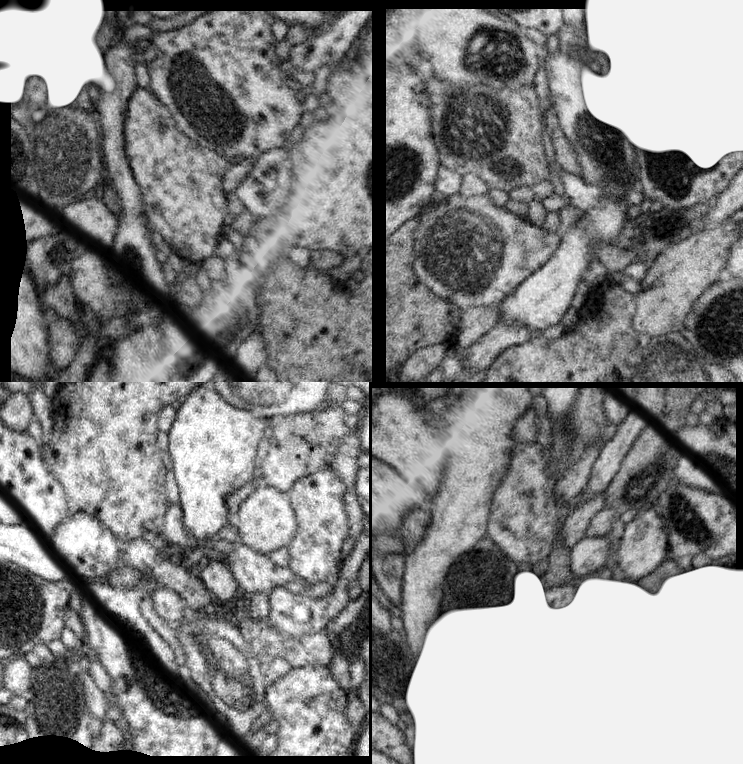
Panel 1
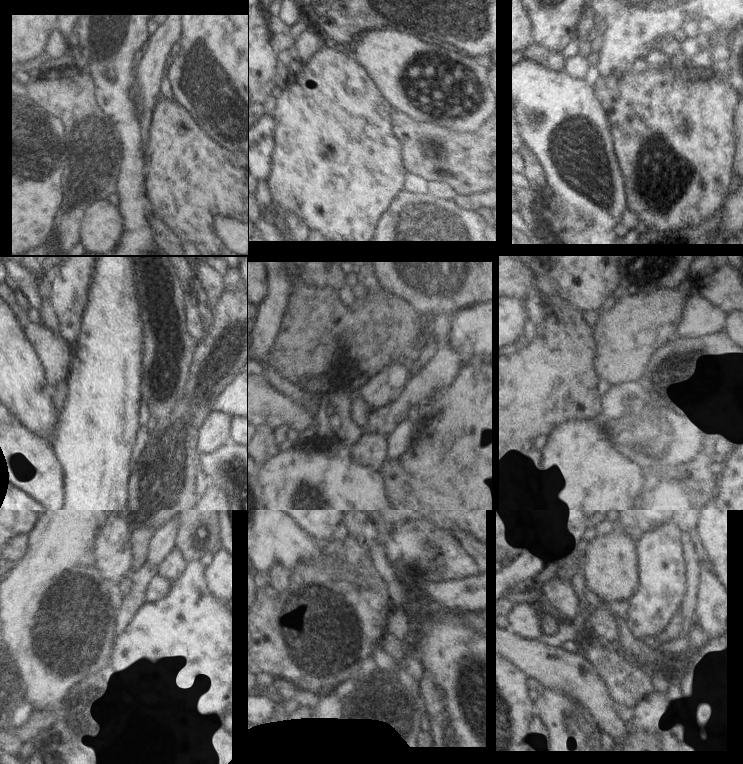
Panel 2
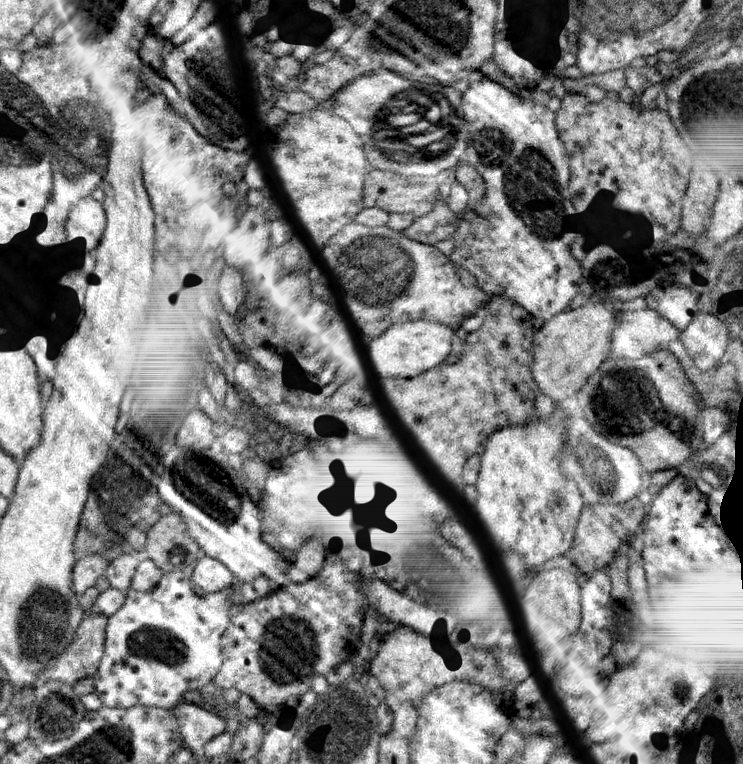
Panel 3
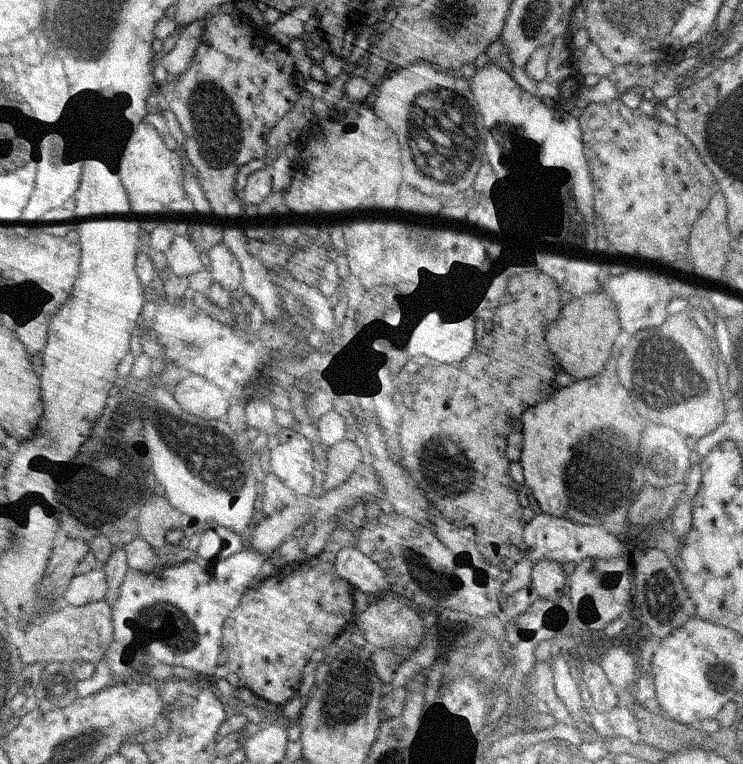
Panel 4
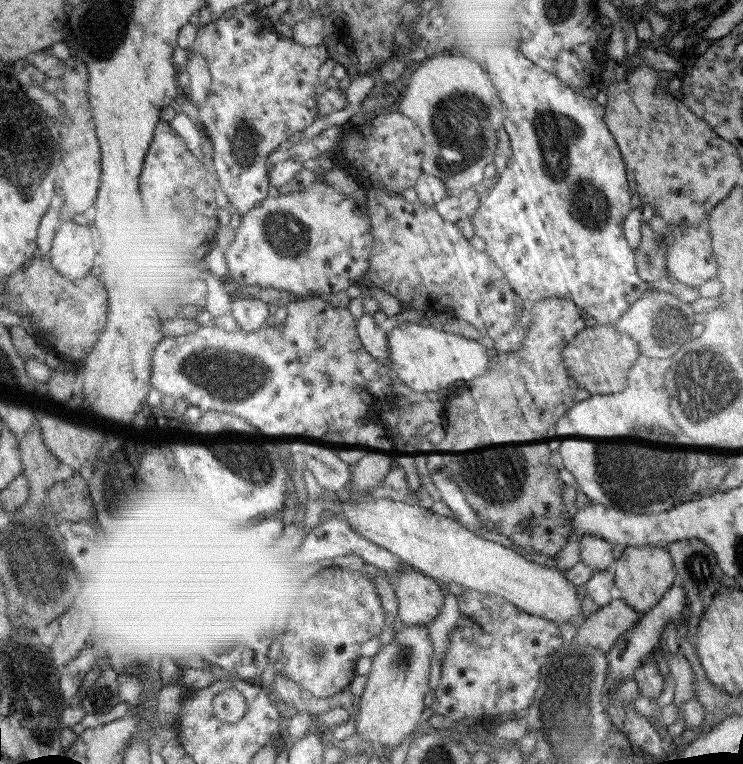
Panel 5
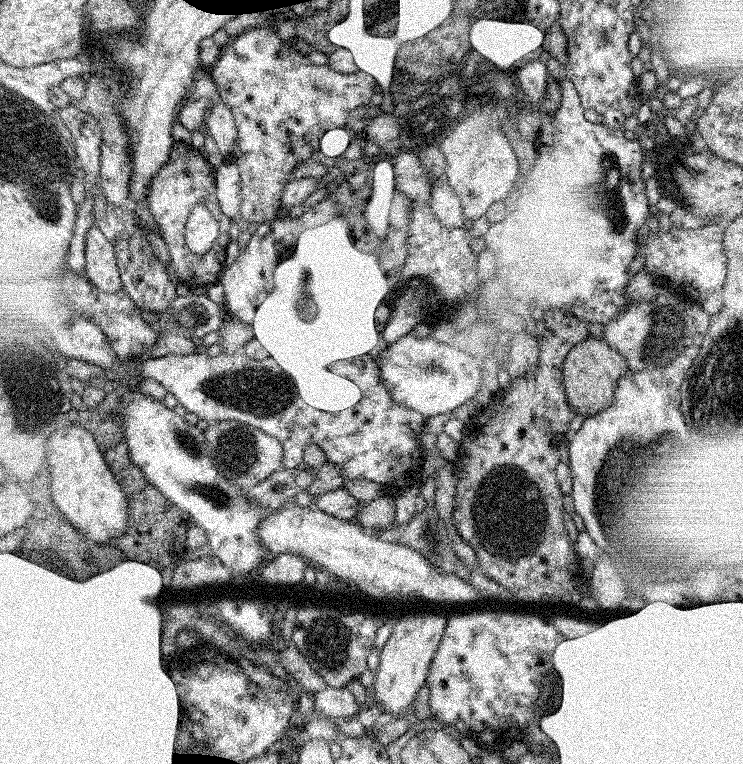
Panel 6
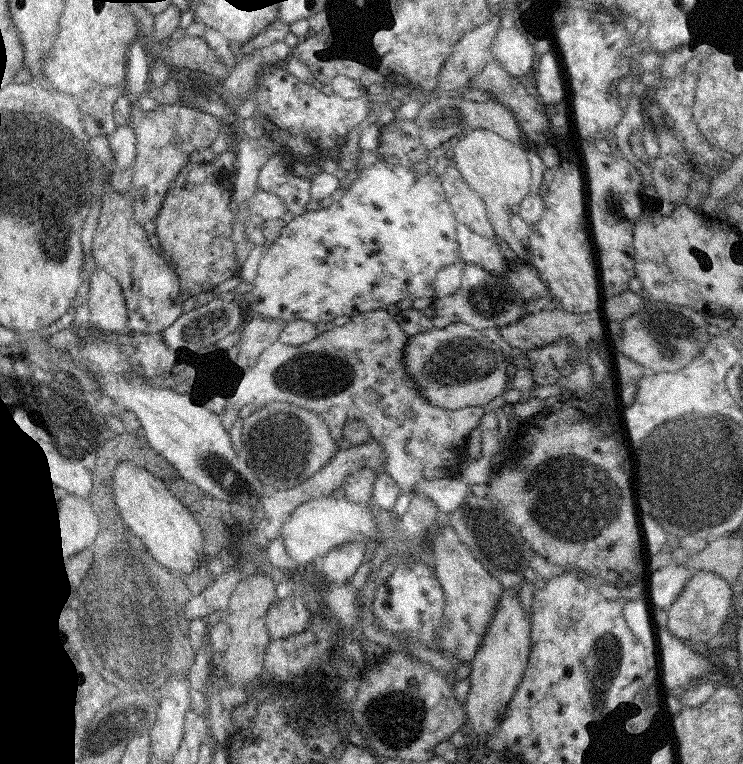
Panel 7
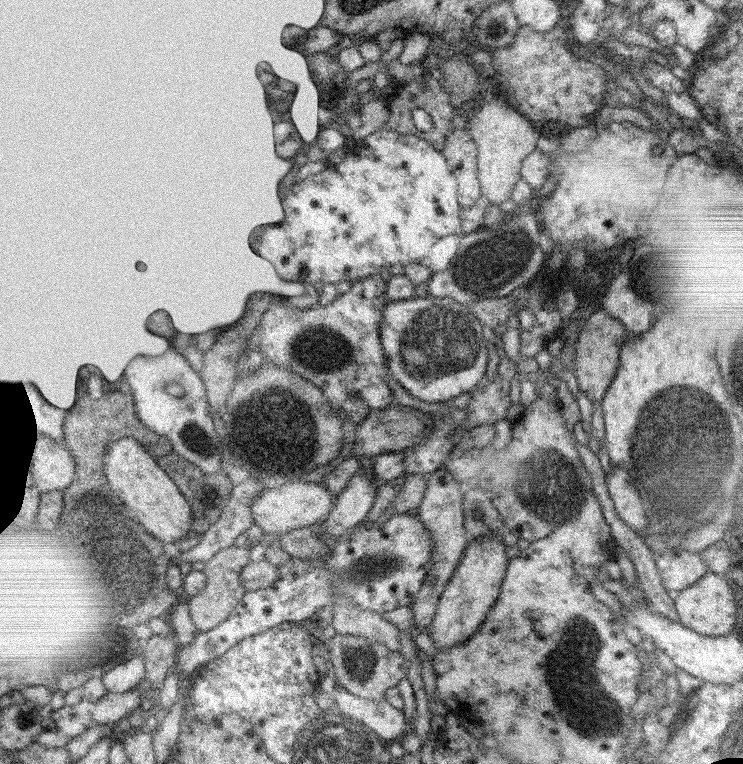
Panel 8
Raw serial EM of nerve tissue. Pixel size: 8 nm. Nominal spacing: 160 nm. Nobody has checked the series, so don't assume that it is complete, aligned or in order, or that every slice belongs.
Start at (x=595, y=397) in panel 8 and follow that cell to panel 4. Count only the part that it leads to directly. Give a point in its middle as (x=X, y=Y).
(x=582, y=338)

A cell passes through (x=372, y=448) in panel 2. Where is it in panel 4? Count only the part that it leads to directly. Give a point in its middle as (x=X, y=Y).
(x=343, y=460)

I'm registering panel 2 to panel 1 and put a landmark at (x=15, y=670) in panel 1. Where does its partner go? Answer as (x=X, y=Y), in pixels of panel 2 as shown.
(x=328, y=700)

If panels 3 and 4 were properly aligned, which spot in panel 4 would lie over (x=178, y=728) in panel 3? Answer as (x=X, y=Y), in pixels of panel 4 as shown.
(x=178, y=711)

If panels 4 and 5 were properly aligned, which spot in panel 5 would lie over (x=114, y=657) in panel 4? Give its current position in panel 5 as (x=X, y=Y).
(x=159, y=669)

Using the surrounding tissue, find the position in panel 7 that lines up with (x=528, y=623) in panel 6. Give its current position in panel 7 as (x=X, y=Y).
(x=603, y=648)

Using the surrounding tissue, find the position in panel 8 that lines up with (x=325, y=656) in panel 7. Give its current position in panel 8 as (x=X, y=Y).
(x=302, y=604)

